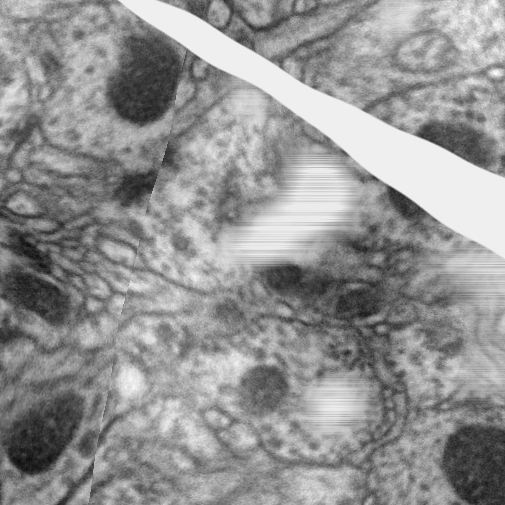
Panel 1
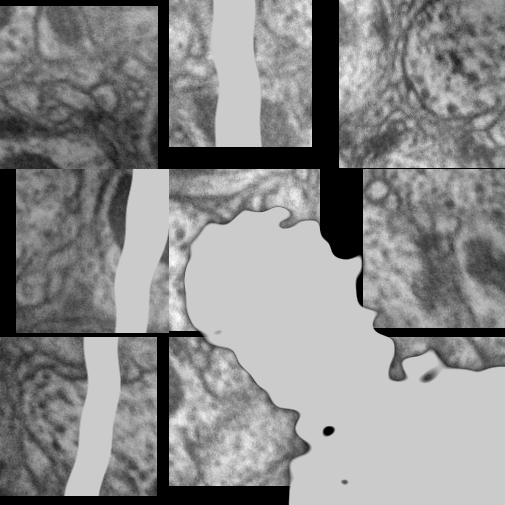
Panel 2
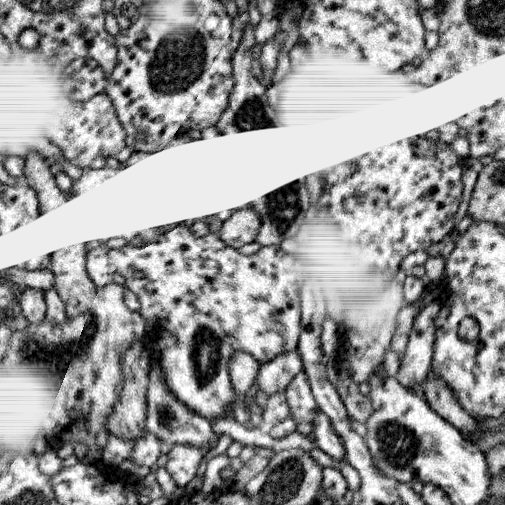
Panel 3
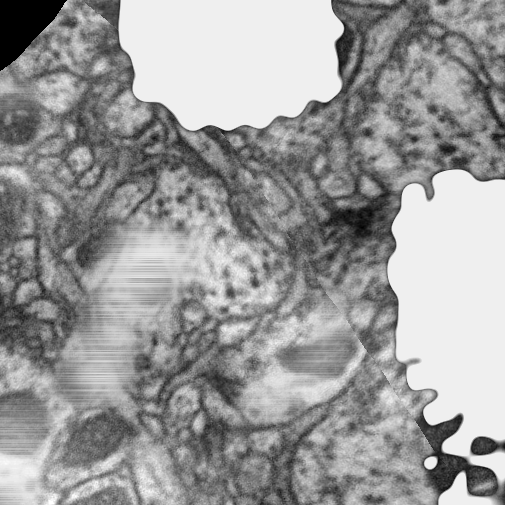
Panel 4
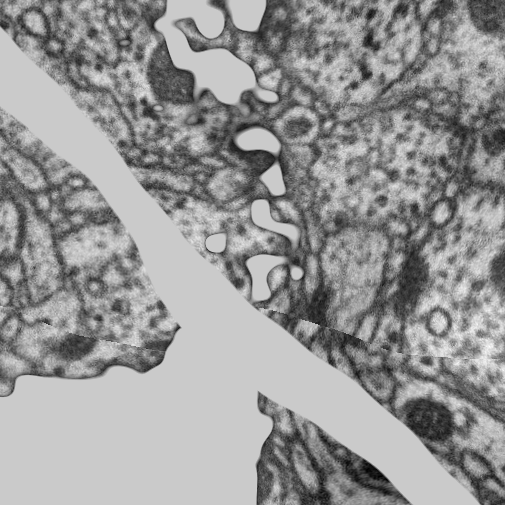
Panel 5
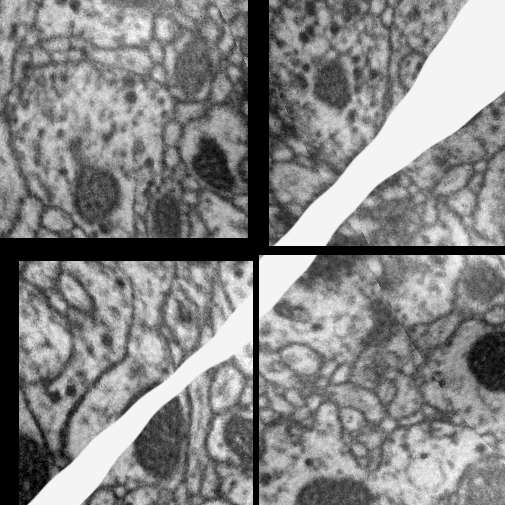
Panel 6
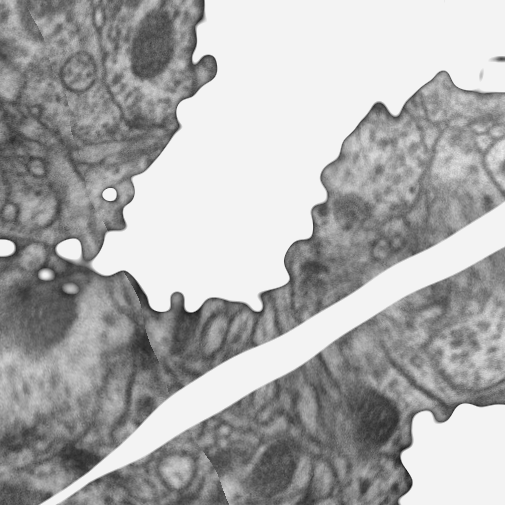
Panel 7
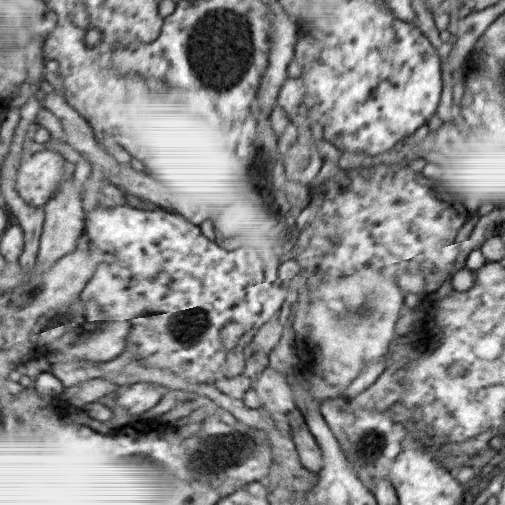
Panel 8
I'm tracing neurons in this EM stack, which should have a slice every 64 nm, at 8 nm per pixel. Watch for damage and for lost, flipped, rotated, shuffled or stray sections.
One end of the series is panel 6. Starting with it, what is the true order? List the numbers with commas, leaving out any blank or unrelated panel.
6, 1, 7, 3, 5, 8, 2, 4

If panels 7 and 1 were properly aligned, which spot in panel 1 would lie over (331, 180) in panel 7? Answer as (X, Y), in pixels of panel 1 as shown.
(297, 362)

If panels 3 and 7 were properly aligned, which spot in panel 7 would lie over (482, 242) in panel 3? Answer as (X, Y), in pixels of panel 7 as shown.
(452, 205)

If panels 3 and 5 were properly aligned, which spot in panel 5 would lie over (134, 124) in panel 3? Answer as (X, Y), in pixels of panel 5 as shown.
(141, 127)

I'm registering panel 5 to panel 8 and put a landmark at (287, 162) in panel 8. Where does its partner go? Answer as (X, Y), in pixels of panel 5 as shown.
(280, 130)

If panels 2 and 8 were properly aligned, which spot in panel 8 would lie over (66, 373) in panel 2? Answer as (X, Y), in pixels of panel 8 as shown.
(232, 245)

